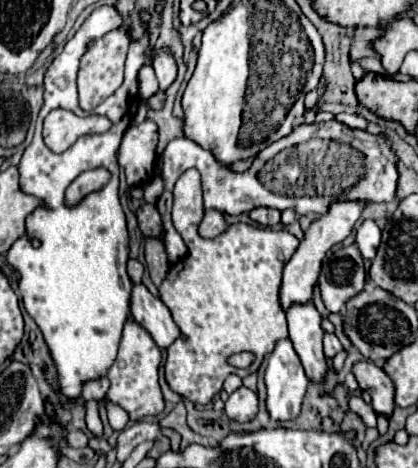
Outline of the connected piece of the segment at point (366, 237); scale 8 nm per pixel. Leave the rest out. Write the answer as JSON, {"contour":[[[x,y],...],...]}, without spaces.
{"contour":[[[363,220],[363,224],[357,228],[355,244],[359,246],[363,258],[375,258],[375,252],[381,242],[381,228],[373,220]]]}

